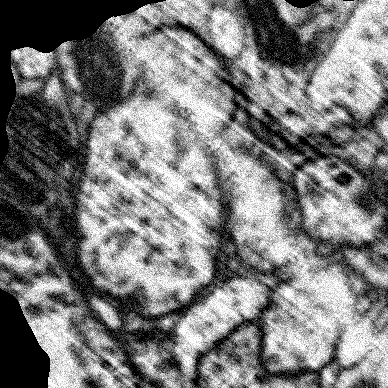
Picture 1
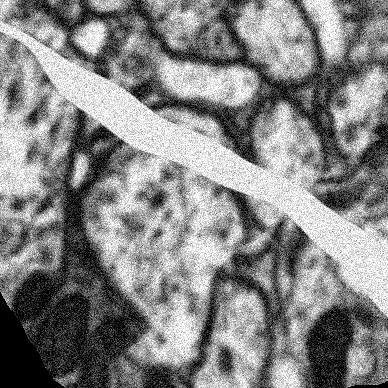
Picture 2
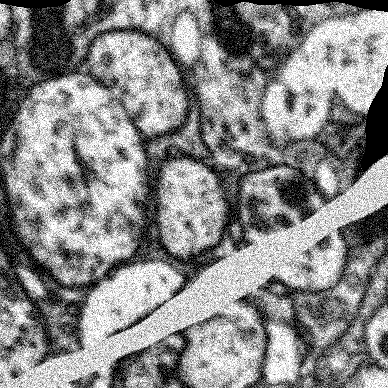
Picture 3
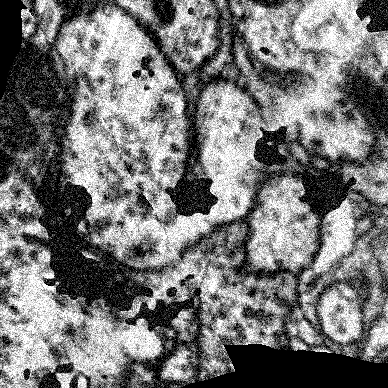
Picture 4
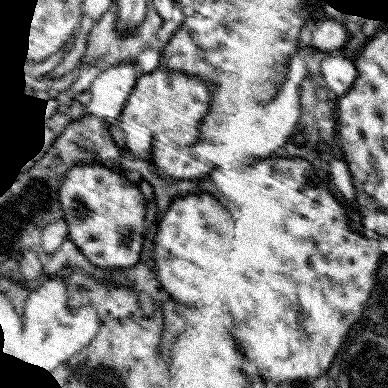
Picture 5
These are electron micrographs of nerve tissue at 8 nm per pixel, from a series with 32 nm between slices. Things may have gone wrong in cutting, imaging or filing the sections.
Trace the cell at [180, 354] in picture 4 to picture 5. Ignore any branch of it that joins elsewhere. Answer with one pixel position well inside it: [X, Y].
[329, 33]

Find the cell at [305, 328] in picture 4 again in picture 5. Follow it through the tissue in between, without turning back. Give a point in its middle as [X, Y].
[163, 6]

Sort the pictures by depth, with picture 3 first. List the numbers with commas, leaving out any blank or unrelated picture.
3, 5, 1, 2, 4

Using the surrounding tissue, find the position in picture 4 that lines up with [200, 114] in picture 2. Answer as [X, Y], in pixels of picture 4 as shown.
[166, 213]

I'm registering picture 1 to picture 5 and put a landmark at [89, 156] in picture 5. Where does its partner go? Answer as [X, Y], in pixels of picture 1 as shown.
[375, 254]

